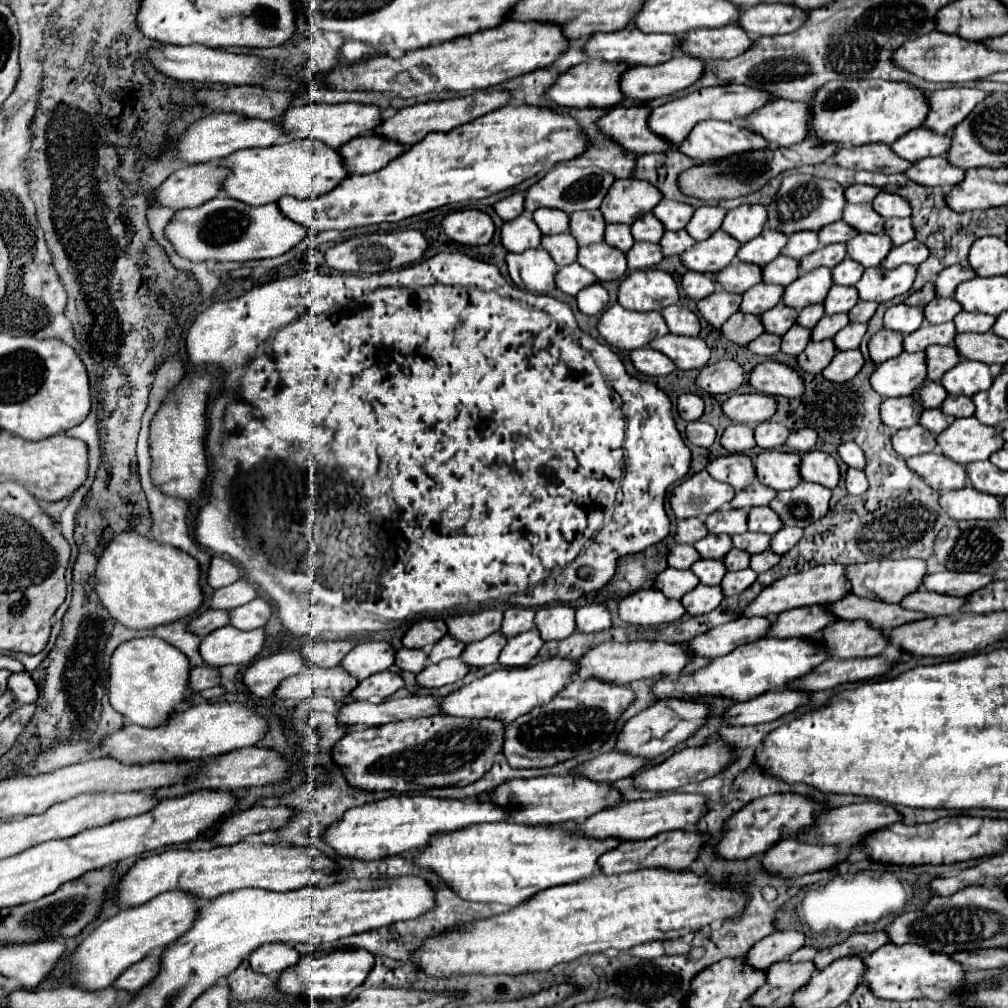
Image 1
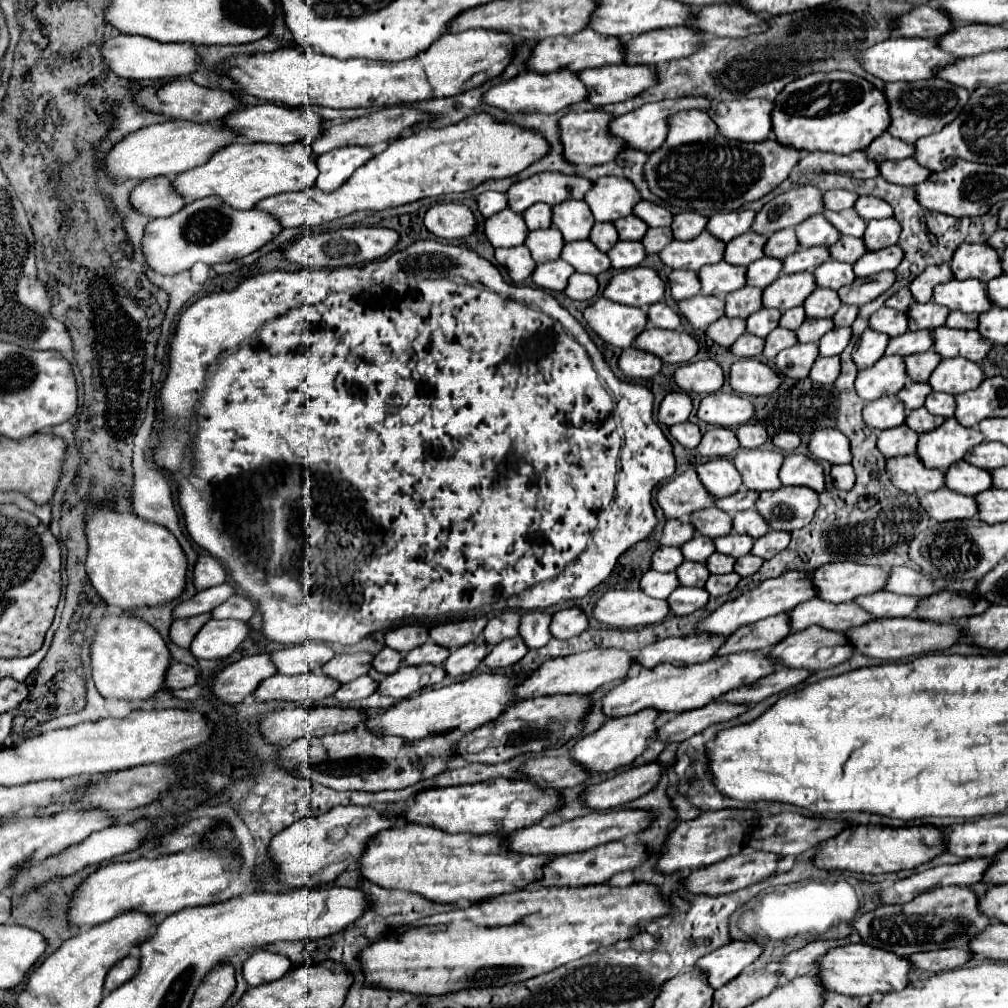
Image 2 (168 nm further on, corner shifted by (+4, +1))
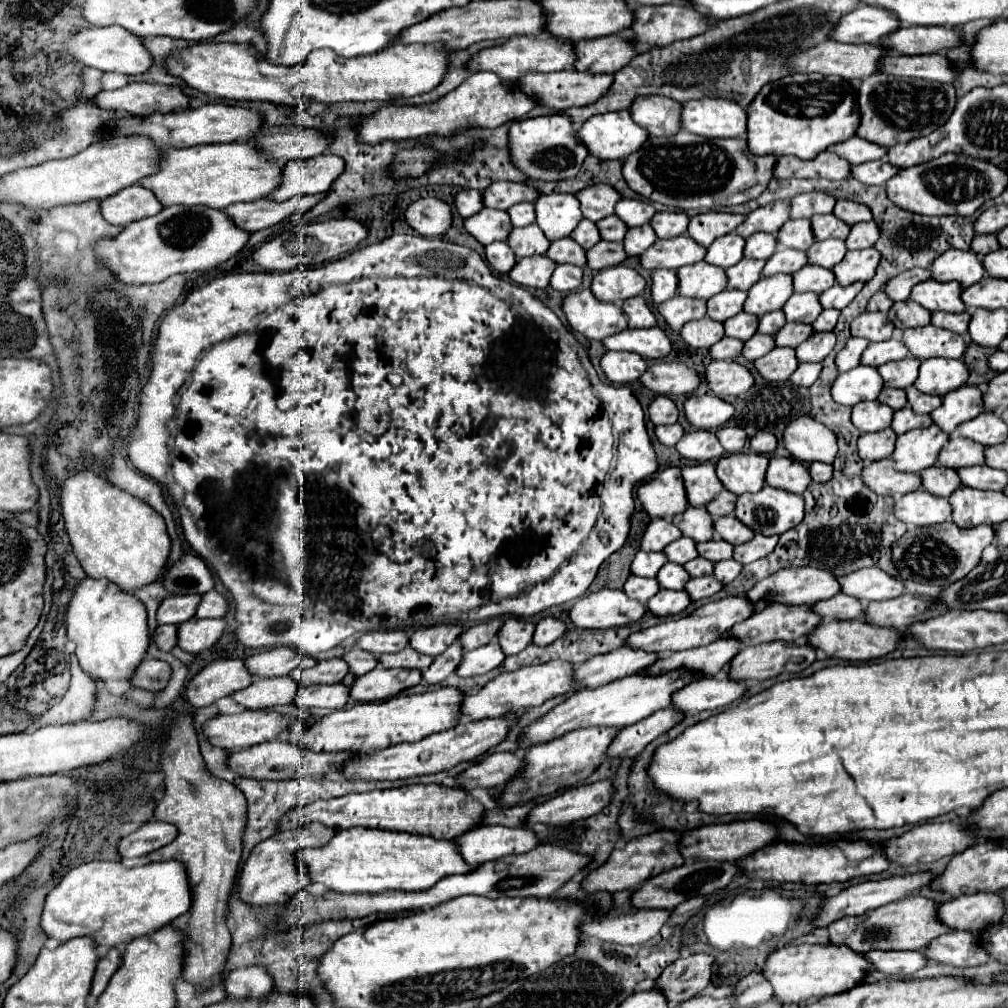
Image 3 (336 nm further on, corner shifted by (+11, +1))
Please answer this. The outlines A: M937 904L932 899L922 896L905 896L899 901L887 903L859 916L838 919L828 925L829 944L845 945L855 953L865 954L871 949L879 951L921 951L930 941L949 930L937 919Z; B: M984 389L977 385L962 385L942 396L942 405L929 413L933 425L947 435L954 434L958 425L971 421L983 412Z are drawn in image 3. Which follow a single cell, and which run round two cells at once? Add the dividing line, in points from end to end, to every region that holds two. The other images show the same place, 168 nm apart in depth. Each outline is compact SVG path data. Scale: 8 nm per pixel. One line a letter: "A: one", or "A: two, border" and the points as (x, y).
A: one
B: one

